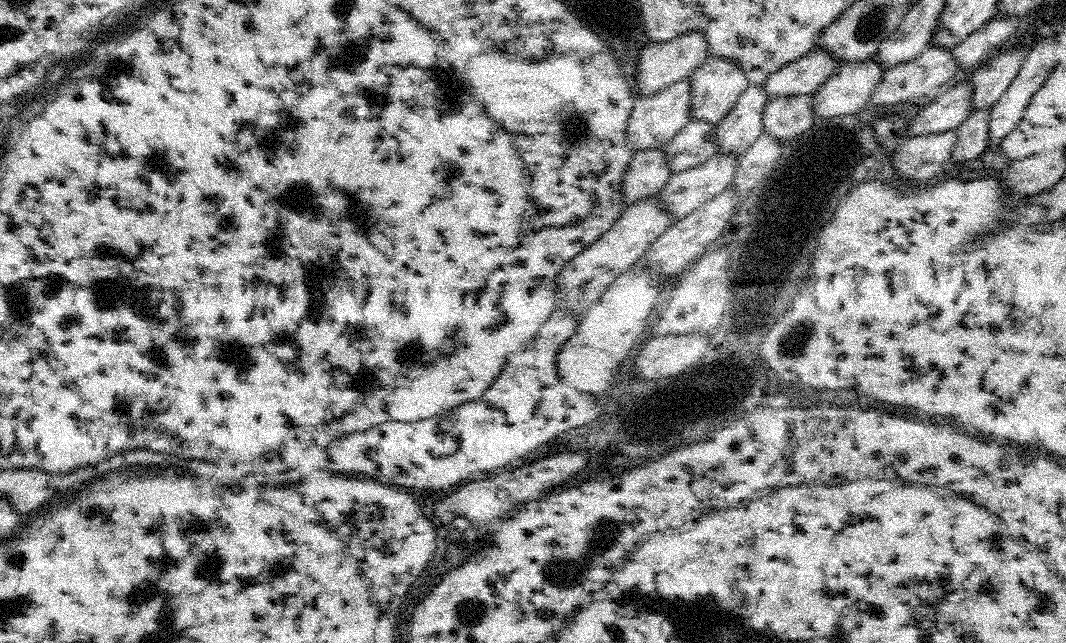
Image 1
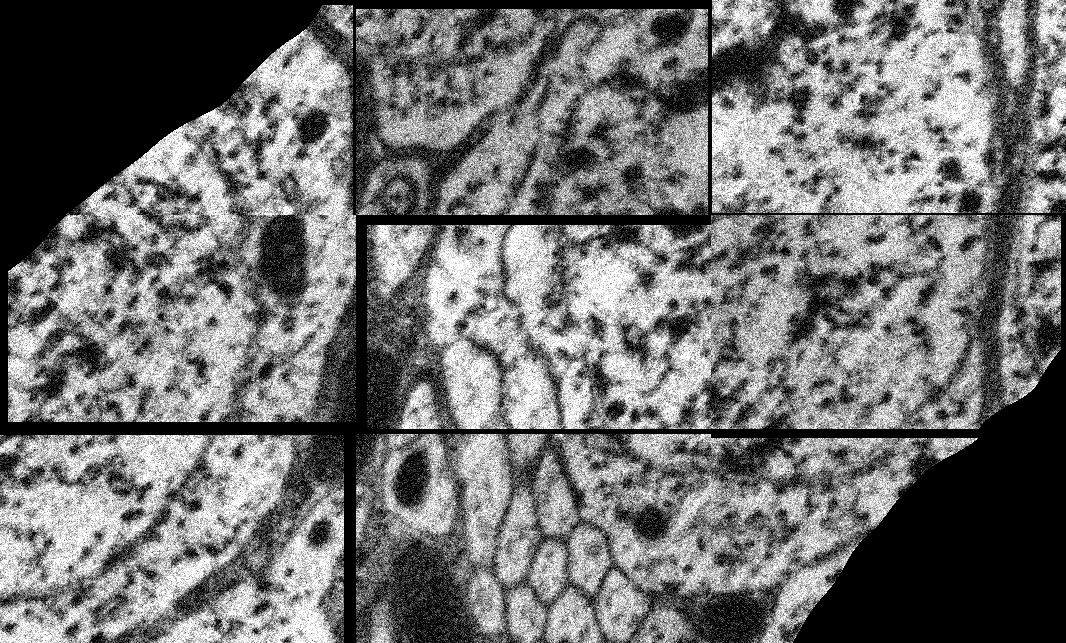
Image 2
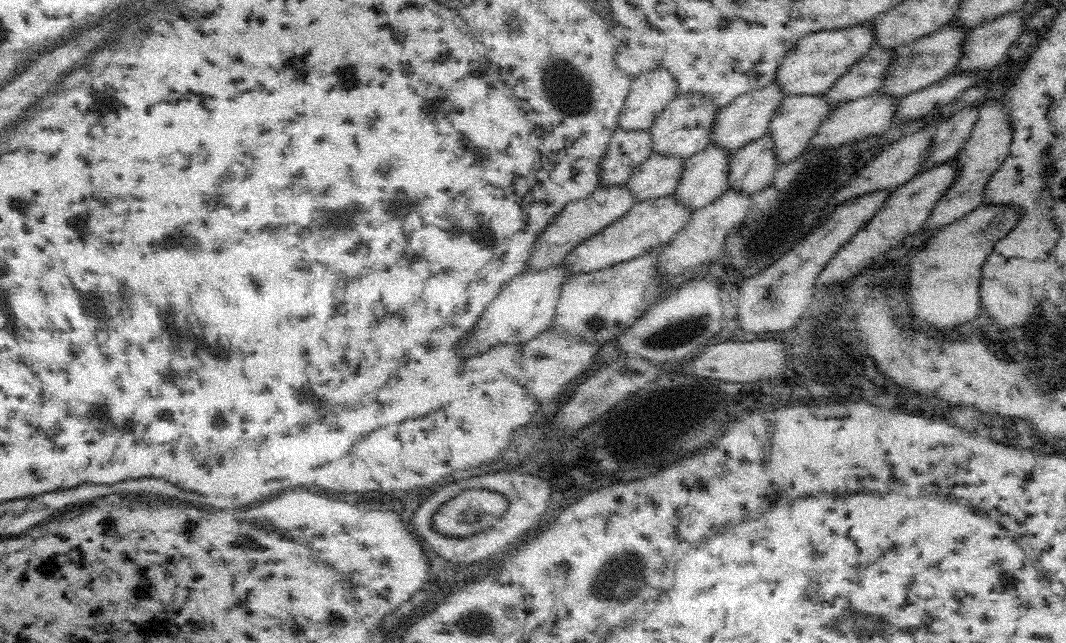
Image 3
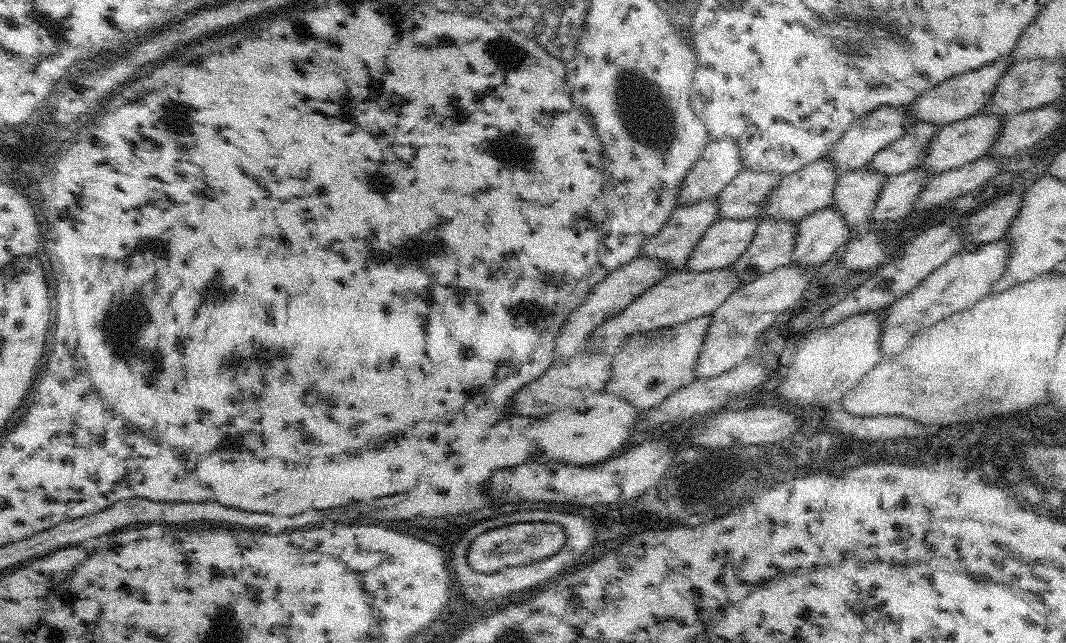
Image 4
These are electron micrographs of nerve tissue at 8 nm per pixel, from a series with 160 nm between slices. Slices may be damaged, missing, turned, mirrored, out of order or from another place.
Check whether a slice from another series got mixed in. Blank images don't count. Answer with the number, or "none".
none

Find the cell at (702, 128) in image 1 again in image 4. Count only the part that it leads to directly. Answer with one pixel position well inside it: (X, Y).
(724, 244)

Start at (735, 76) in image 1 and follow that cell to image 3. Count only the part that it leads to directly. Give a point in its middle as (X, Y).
(686, 126)

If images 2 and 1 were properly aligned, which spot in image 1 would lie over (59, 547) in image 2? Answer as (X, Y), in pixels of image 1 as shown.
(948, 538)

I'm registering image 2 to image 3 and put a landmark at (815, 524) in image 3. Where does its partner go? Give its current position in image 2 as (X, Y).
(169, 452)

